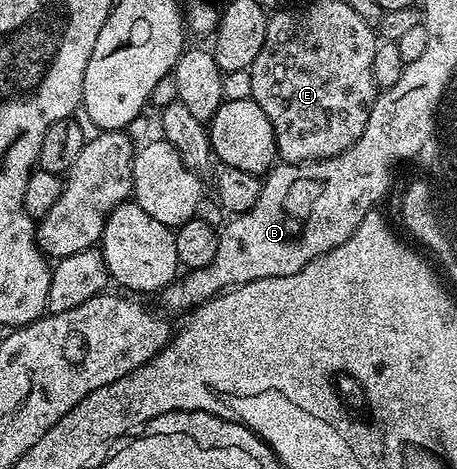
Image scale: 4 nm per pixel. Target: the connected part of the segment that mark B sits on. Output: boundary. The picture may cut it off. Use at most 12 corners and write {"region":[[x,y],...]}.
{"region":[[432,64],[381,89],[338,156],[275,163],[162,289],[189,313],[340,246],[392,183],[400,124],[430,126]]}

